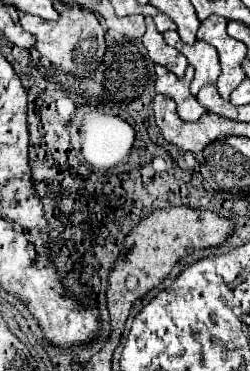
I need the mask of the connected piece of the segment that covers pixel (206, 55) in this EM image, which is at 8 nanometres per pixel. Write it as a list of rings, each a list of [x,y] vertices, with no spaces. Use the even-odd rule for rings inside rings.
[[[165,32],[163,34],[165,42],[173,48],[177,48],[187,60],[189,64],[195,68],[195,78],[191,82],[191,94],[197,96],[197,92],[205,86],[205,84],[215,84],[219,74],[221,74],[221,66],[219,66],[219,58],[217,58],[217,50],[207,44],[207,42],[195,42],[193,46],[187,46],[177,32]]]

